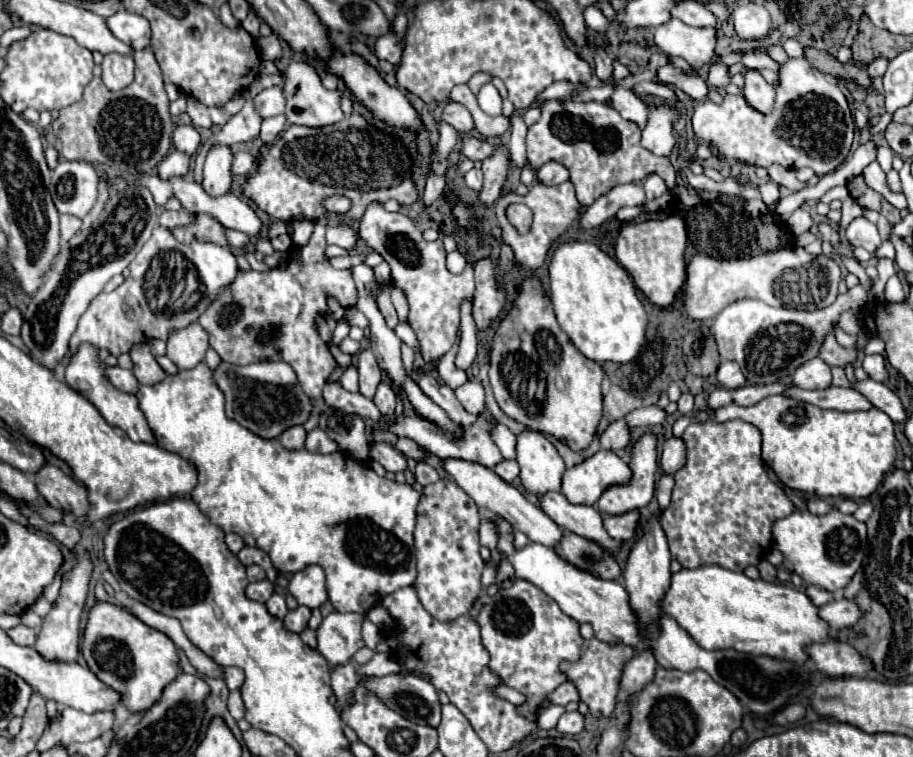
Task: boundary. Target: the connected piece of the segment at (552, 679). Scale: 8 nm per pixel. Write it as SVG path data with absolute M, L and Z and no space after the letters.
M516 579L512 587L500 589L494 599L482 607L478 623L484 647L490 651L490 669L500 675L508 687L514 687L528 697L528 703L520 705L518 711L526 719L536 721L538 711L548 705L544 695L552 693L566 681L558 669L560 661L578 661L580 657L580 625L572 617L564 615L558 603L542 589L524 579Z

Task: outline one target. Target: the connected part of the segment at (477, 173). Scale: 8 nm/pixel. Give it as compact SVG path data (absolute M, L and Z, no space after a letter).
M470 169L470 171L464 175L464 179L466 179L466 185L468 185L470 189L474 189L474 191L480 191L480 189L482 189L484 177L482 177L482 171L480 171L480 169Z

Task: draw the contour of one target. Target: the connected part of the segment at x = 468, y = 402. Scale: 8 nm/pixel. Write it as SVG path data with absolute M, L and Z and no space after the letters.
M466 381L462 387L458 387L456 397L458 397L458 401L462 403L462 407L468 413L480 415L484 411L484 407L486 407L484 405L484 389L476 381Z

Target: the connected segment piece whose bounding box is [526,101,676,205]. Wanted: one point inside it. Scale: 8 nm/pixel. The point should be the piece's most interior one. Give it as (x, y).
(601, 150)

